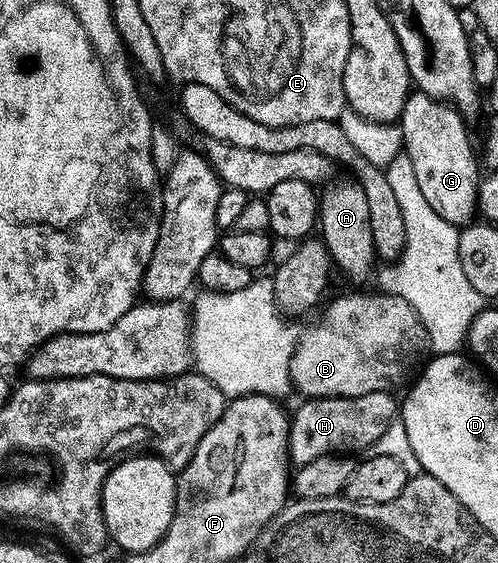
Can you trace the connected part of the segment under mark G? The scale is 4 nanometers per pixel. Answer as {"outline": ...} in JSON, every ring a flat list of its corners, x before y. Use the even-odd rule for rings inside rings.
{"outline":[[413,91,406,99,406,107,402,111,398,124,404,140,403,156,408,157,414,166,414,176,418,179,418,188,426,198,426,203,430,203,430,207,434,207,434,211,438,211,438,215,442,215,446,223,457,227,473,224,478,213,476,200,482,172,480,173,481,166,478,164,477,150,476,153,472,150,472,141,468,138,469,122,464,114,446,101,439,101,425,93]]}

